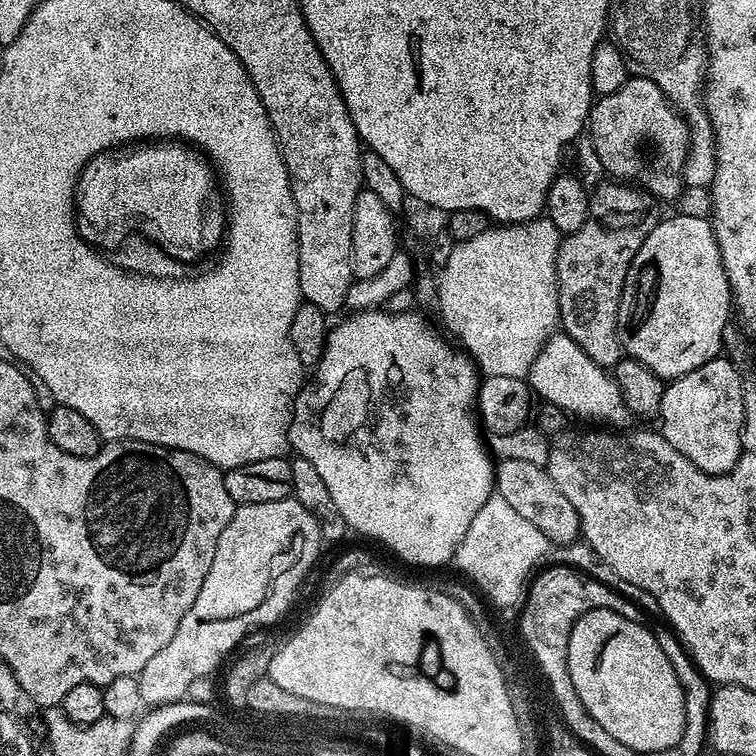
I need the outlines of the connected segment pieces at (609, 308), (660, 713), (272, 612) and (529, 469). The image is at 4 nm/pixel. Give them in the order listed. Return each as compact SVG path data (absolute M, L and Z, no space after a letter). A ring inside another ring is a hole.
M608 182L612 184L600 184L594 188L594 195L590 204L596 208L636 208L632 224L599 224L596 218L589 220L576 232L569 232L560 241L558 258L556 259L556 285L558 286L558 302L560 303L560 324L563 335L570 337L597 366L605 370L615 369L616 364L622 359L620 339L616 333L618 322L618 306L622 298L622 286L626 282L626 274L630 270L630 262L634 254L642 246L642 242L650 234L650 230L658 222L658 216L648 212L654 203L653 197L648 194L640 194L636 197L637 189L625 186L620 182Z
M595 608L582 614L570 634L568 669L570 682L574 682L590 718L632 753L659 754L682 738L686 726L684 688L651 627L622 618L614 608Z
M295 498L239 505L218 538L210 574L206 574L206 582L202 582L194 606L190 606L186 618L178 622L174 638L146 662L136 677L144 705L183 701L190 682L194 678L212 676L215 668L245 643L244 636L255 628L264 628L282 619L300 583L315 566L320 544L320 527L314 514Z
M501 460L494 468L494 492L495 495L506 498L508 505L517 514L522 514L522 518L538 526L538 530L542 530L553 545L574 544L581 539L578 514L574 506L570 506L566 494L558 490L554 478L550 478L547 467L539 468L534 466L534 462Z

